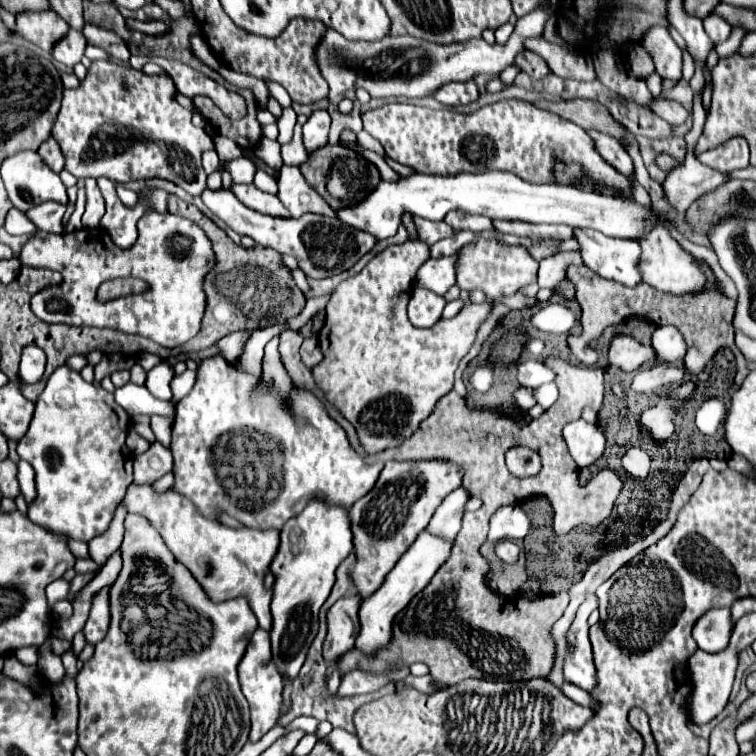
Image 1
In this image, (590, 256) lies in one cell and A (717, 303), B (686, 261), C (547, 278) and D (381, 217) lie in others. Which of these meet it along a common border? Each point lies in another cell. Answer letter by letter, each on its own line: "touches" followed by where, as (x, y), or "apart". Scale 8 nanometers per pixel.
A: touches (611, 279)
B: touches (639, 260)
C: touches (581, 258)
D: touches (605, 234)

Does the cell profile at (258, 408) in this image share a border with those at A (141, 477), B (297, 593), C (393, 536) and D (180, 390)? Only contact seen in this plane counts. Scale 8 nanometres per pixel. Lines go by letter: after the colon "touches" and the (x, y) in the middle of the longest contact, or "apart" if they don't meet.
A: touches (172, 458)
B: touches (313, 498)
C: touches (371, 488)
D: touches (190, 391)

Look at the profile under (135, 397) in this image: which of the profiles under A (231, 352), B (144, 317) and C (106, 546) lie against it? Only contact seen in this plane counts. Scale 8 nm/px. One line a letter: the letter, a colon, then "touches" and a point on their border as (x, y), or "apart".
A: apart
B: apart
C: apart

